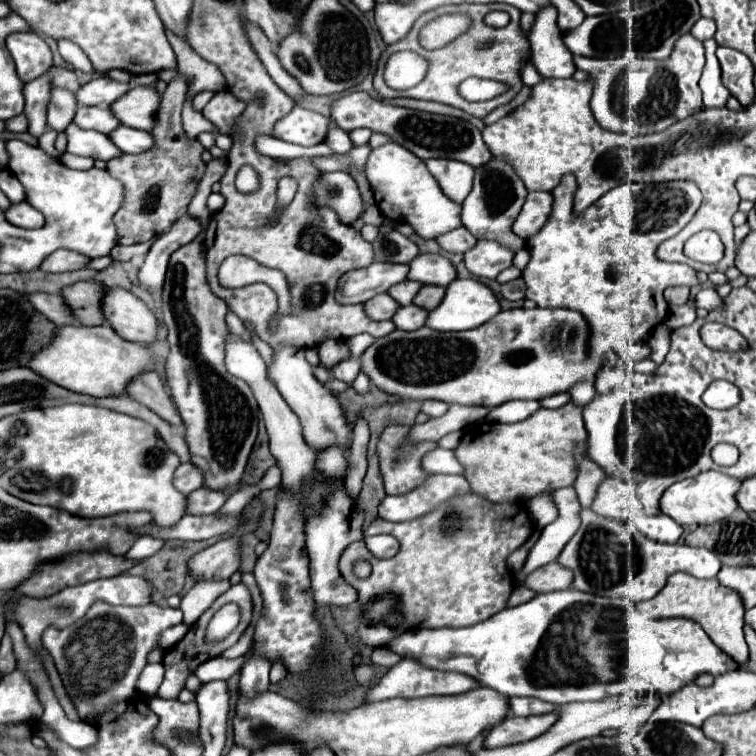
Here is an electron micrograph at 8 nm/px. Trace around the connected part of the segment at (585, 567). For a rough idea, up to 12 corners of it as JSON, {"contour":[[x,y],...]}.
{"contour":[[581,510],[559,554],[573,588],[597,596],[653,598],[675,572],[715,578],[707,548],[621,542]]}

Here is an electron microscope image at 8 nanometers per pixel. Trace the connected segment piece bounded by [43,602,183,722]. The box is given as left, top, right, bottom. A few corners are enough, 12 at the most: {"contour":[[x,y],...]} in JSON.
{"contour":[[95,602],[47,628],[79,718],[93,722],[135,682],[181,610]]}

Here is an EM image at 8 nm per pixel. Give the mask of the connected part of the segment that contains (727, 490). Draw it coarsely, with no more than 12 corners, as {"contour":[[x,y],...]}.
{"contour":[[701,472],[661,496],[681,526],[713,524],[739,506],[739,480]]}

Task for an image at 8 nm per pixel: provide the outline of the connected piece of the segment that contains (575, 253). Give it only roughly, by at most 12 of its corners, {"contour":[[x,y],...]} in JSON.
{"contour":[[575,177],[527,240],[527,298],[589,324],[587,352],[655,326],[657,248],[701,206],[693,182],[611,188],[573,212]]}

